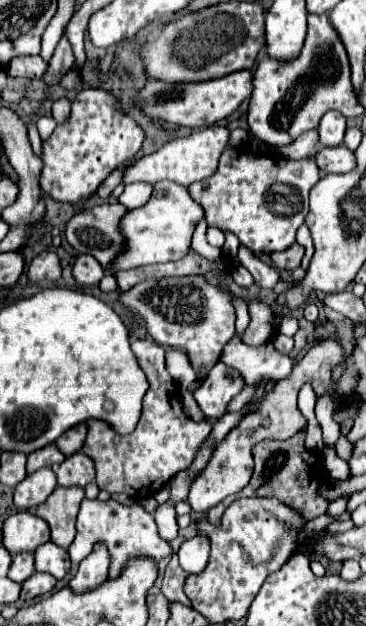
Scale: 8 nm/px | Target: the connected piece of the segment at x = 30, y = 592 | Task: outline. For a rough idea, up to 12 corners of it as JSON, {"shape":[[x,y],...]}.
{"shape":[[34,572],[22,584],[20,600],[34,600],[56,586],[52,574]]}

